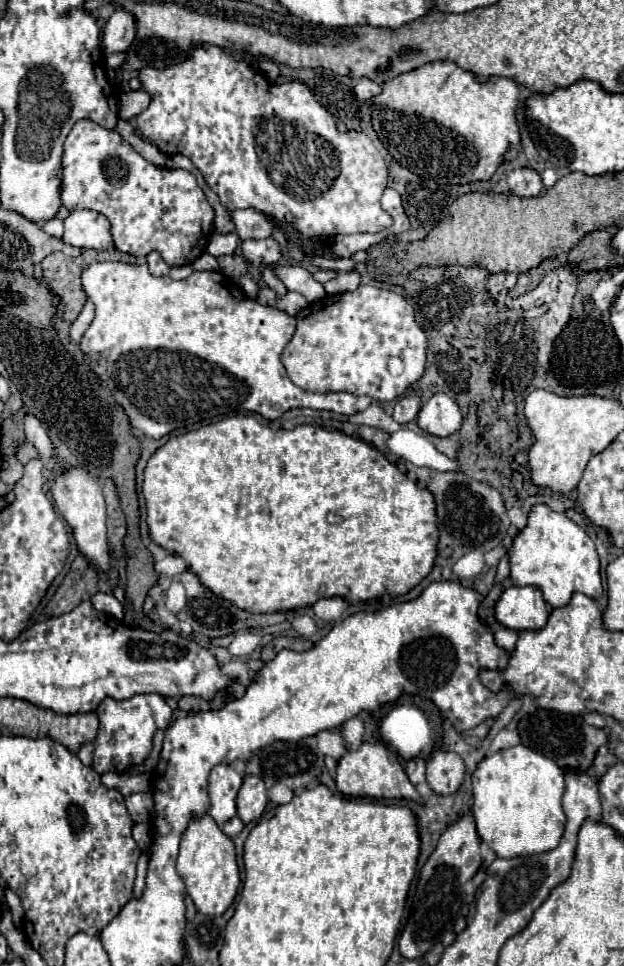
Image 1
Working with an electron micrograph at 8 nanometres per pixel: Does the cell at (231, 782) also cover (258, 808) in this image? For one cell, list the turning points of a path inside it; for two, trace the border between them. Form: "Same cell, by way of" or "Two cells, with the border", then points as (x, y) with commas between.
Two cells, with the border (237, 815), (236, 797), (239, 793), (239, 788), (241, 788), (241, 784), (243, 781), (243, 773)

